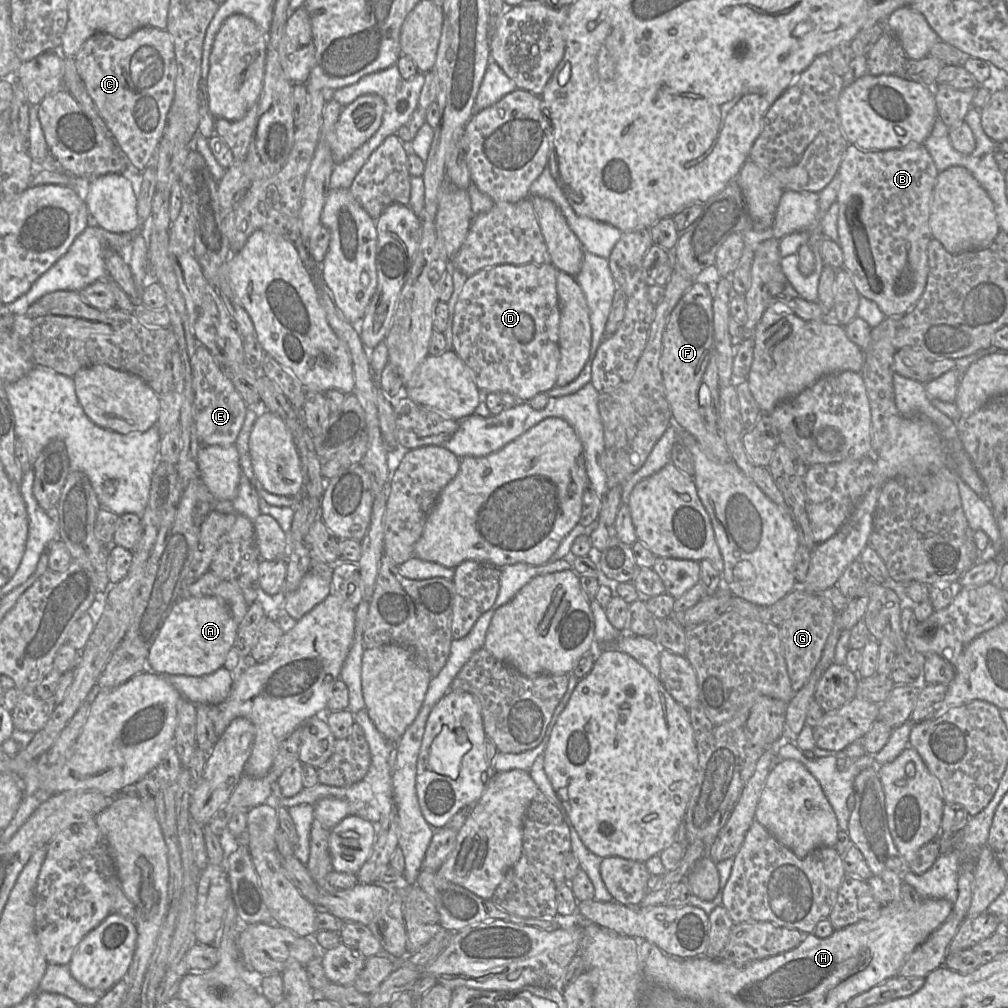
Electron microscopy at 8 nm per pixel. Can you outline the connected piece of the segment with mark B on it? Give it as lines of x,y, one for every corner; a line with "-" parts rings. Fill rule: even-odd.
910,142
903,148
864,151
849,144
837,175
841,183
837,231
843,253
843,267
850,273
861,296
875,302
885,317
907,313
920,299
928,274
927,248
932,239
930,204
938,171
923,143

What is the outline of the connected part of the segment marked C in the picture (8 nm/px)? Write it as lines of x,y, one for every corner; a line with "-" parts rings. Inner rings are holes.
153,27
140,28
123,40
95,33
82,44
74,62
86,92
130,167
143,171
154,161
174,96
176,58
170,34

